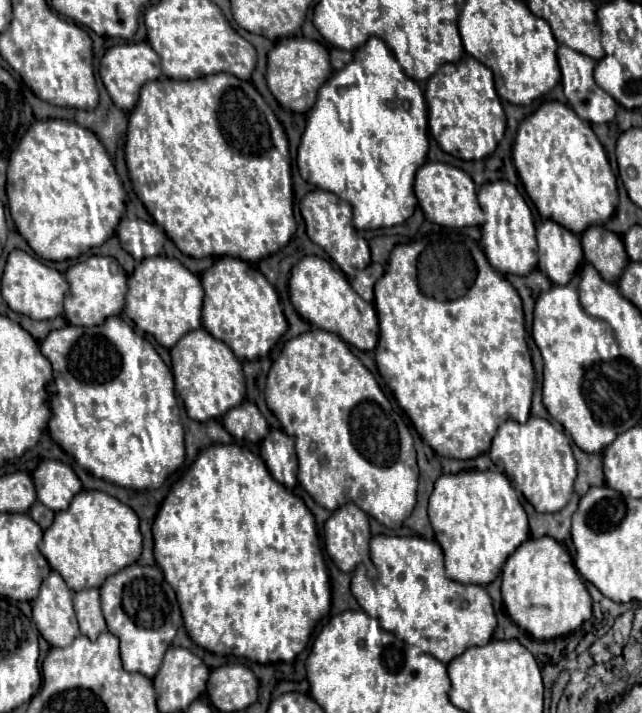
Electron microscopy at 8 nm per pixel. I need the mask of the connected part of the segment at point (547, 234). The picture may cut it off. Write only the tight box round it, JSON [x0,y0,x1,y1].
[537,220,583,284]

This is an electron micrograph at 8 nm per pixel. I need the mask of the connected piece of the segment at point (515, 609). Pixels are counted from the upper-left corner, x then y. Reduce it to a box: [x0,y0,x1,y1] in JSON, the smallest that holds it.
[501,538,591,640]

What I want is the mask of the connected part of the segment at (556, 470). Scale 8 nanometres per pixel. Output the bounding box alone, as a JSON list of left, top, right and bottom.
[488,416,577,512]

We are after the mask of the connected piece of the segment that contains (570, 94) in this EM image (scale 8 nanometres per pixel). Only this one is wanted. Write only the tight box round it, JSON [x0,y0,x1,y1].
[557,46,617,124]

